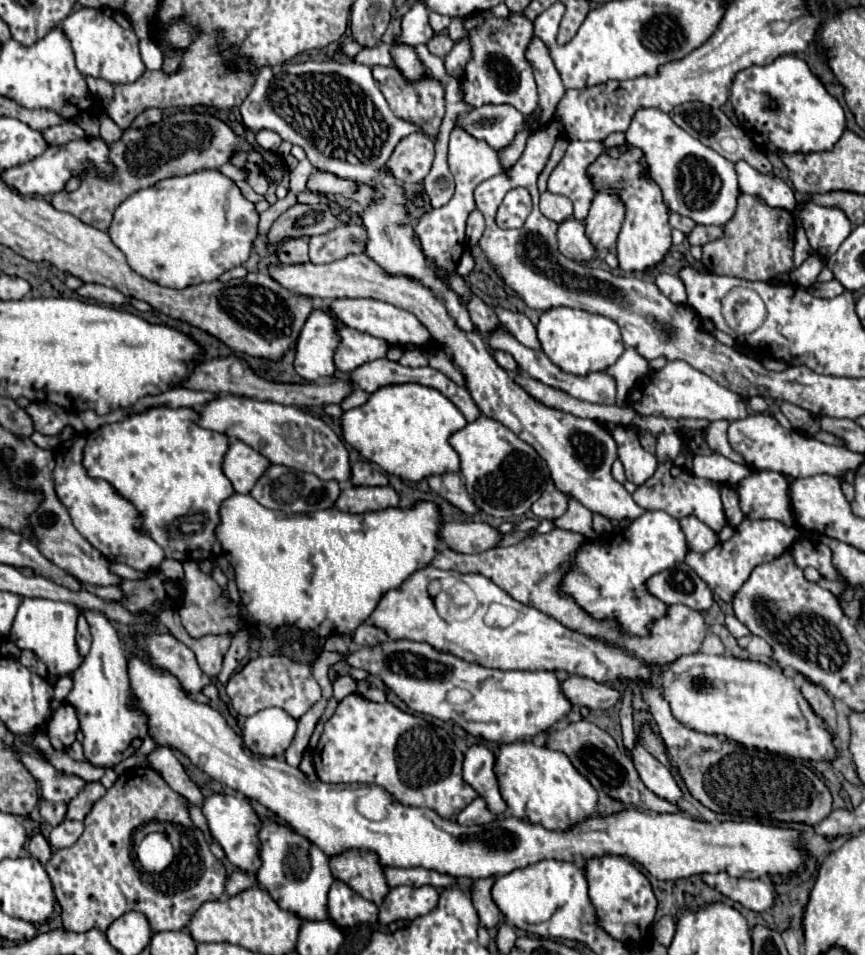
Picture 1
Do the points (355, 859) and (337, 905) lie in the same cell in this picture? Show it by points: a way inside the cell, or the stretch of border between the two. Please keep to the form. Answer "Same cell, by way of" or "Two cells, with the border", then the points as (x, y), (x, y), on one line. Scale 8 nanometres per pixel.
Two cells, with the border (335, 879), (346, 882), (346, 884), (350, 885), (350, 888), (354, 889), (354, 892), (357, 892), (362, 898), (374, 902), (379, 907)

